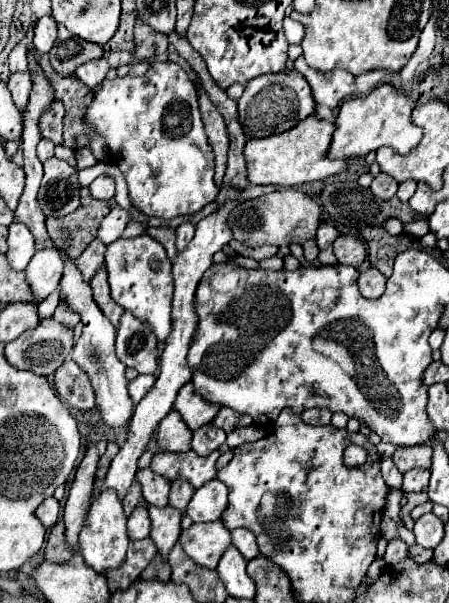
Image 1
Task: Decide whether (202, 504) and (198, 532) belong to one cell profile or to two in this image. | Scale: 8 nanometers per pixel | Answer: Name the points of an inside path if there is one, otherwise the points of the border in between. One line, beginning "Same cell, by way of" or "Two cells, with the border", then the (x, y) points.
Two cells, with the border (194, 522), (206, 523), (221, 520)

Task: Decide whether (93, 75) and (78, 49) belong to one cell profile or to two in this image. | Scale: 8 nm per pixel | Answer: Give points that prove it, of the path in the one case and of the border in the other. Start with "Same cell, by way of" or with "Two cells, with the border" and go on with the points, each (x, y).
Two cells, with the border (75, 74), (75, 71), (83, 63), (87, 63), (87, 61), (100, 59), (101, 57), (106, 56)

